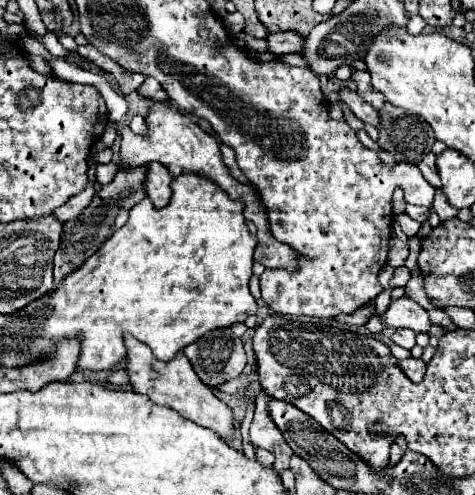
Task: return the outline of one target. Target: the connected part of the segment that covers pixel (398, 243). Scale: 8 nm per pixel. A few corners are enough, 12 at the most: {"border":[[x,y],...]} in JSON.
{"border":[[401,239],[389,241],[387,265],[403,267],[409,247]]}

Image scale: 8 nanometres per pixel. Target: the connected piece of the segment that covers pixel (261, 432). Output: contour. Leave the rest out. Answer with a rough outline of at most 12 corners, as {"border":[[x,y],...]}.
{"border":[[257,395],[249,437],[275,455],[277,471],[289,467],[291,447],[271,417],[267,395]]}

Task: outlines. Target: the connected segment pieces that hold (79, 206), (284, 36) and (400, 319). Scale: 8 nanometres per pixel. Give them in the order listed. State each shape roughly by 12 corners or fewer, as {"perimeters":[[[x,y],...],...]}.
{"perimeters":[[[87,157],[89,183],[55,209],[61,223],[75,219],[95,195],[95,163]],[[295,33],[267,35],[273,55],[299,53],[303,37]],[[409,297],[391,301],[383,319],[373,315],[371,333],[407,327],[427,333],[427,311]]]}

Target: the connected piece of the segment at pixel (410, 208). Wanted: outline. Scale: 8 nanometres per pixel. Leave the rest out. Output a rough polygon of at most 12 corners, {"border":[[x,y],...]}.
{"border":[[407,205],[405,213],[423,223],[429,219],[427,207]]}

